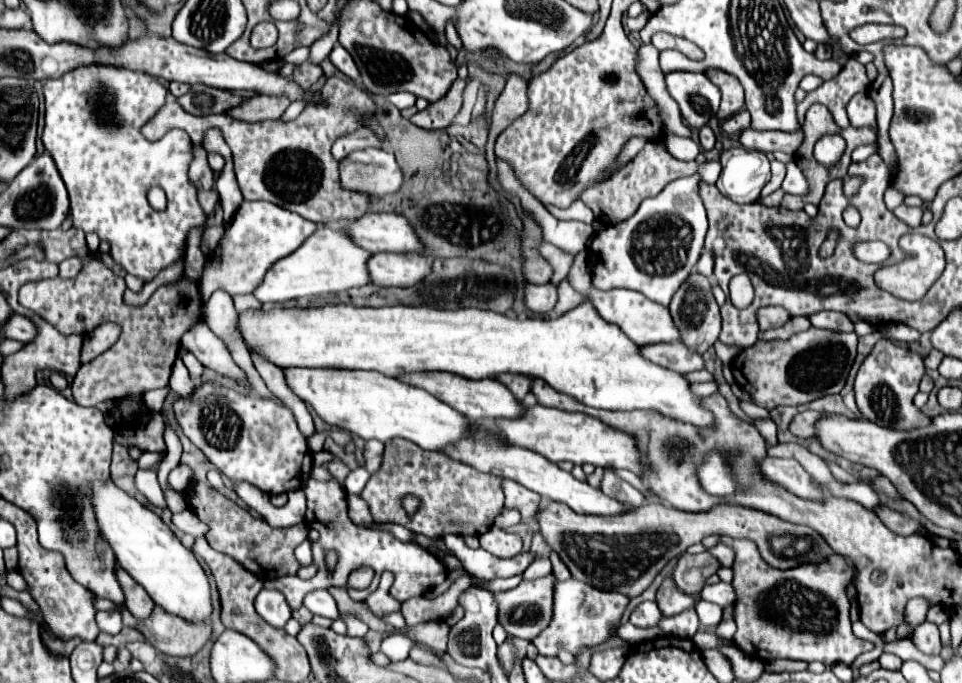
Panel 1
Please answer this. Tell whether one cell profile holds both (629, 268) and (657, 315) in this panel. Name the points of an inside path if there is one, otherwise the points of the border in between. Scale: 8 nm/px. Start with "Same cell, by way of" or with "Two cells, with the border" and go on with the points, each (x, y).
Two cells, with the border (592, 283), (596, 288), (602, 290), (631, 289), (632, 291), (642, 293), (642, 295), (645, 295), (652, 301), (668, 306)

